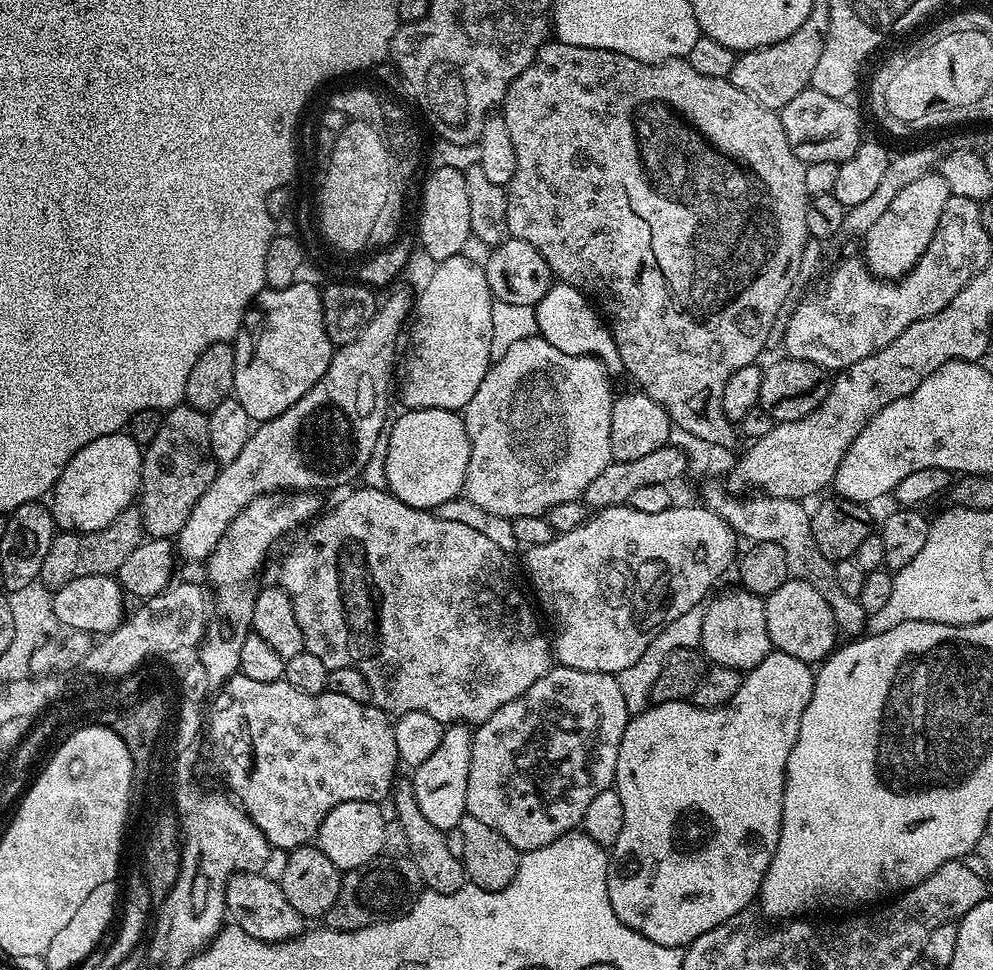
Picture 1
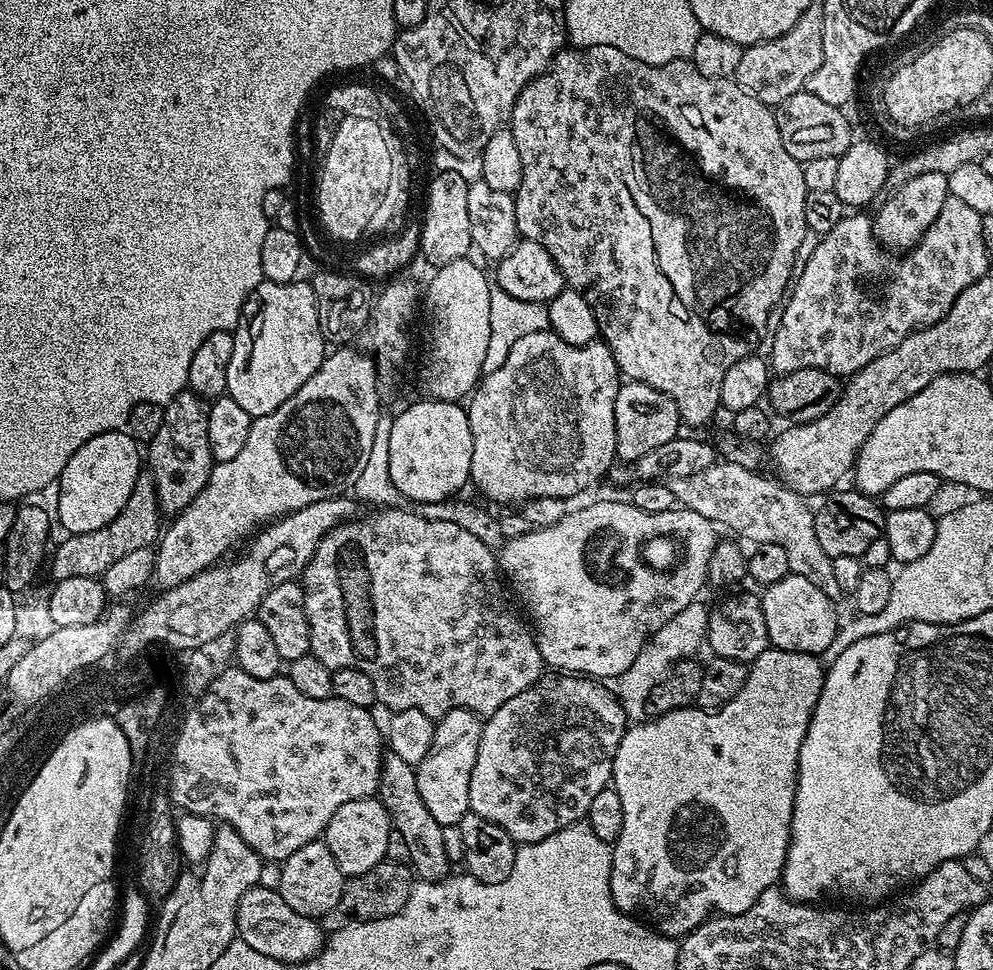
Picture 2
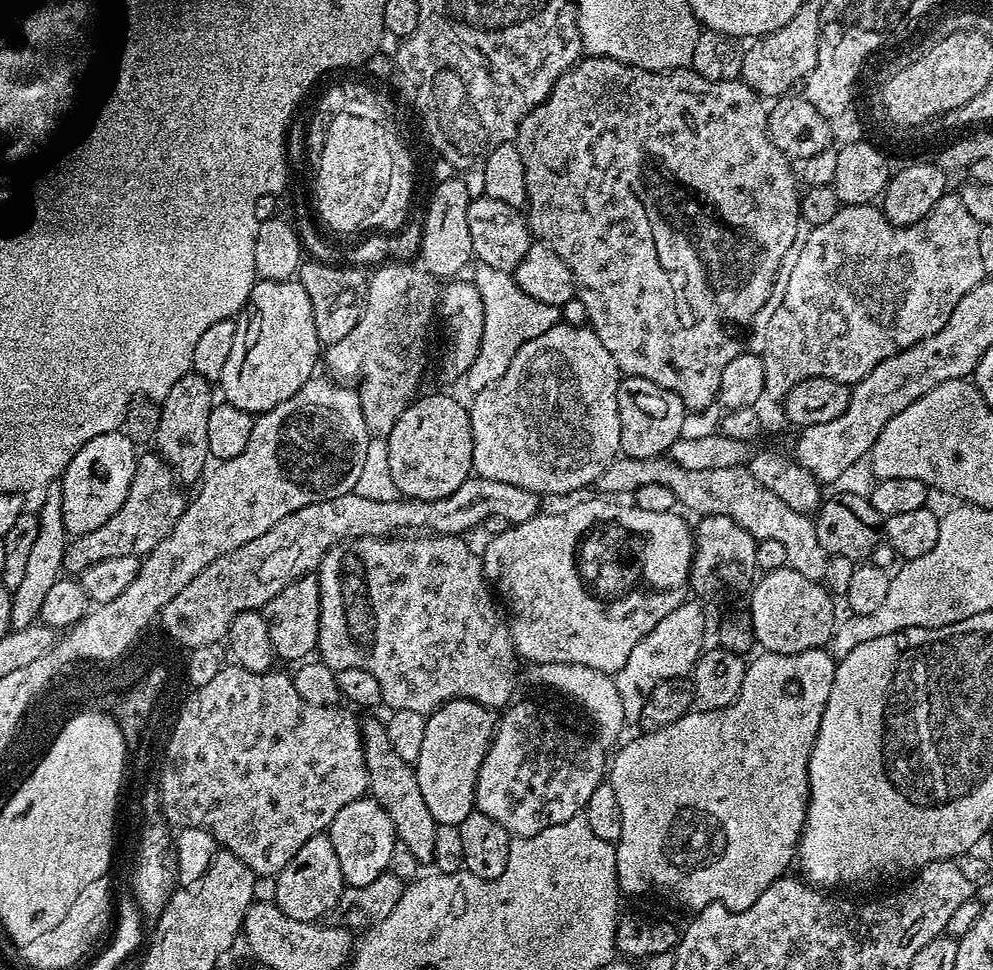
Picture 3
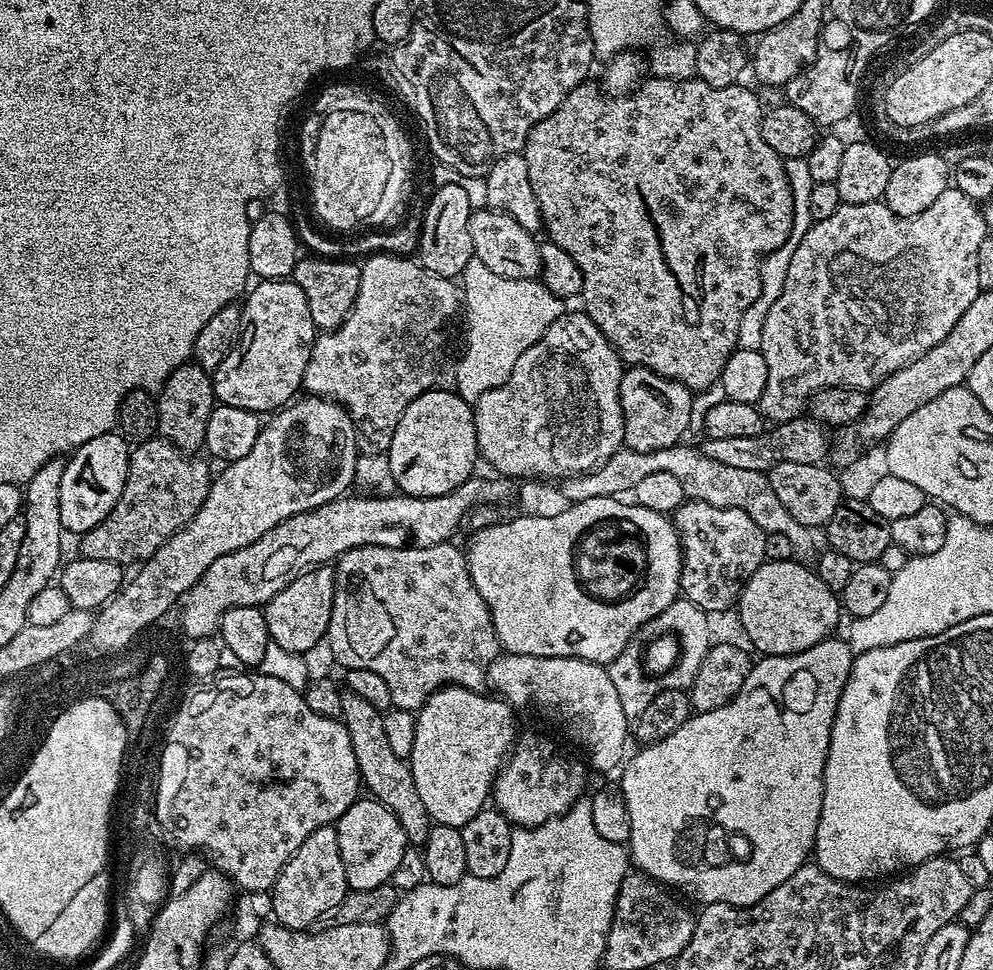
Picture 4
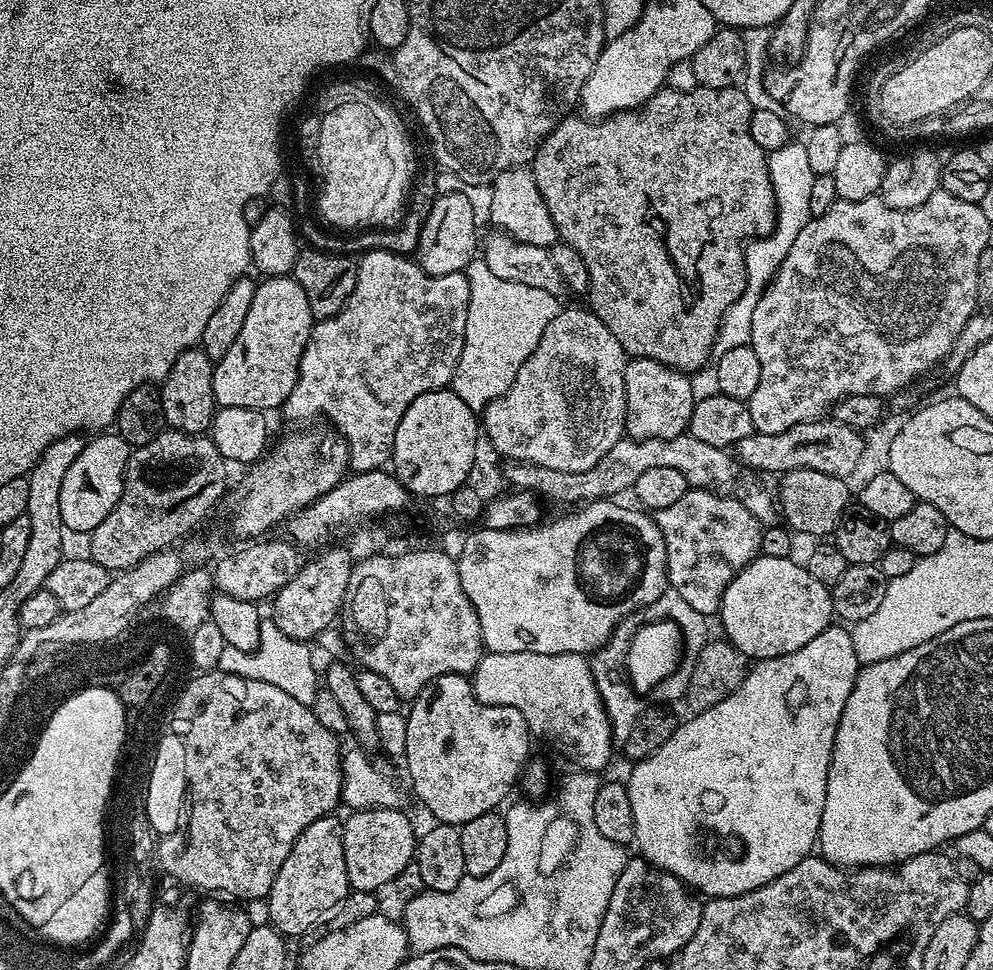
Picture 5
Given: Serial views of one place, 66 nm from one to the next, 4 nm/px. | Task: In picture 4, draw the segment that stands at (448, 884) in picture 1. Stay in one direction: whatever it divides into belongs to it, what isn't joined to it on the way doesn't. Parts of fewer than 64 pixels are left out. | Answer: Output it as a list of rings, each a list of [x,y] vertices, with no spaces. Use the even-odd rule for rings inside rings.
[[[341,691],[341,714],[339,719],[344,721],[350,734],[350,742],[354,745],[354,754],[358,758],[358,770],[365,789],[368,788],[373,797],[388,807],[398,818],[402,830],[408,835],[408,843],[412,846],[422,846],[427,842],[430,821],[426,814],[426,806],[422,806],[422,798],[418,795],[418,786],[414,786],[412,765],[408,760],[398,758],[394,754],[390,742],[386,739],[384,713],[379,712],[370,702],[358,698],[358,694]]]

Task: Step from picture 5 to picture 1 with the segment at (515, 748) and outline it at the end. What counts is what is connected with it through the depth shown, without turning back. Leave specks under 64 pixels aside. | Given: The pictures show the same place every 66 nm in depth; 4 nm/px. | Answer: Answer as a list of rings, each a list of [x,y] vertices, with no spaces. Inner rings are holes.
[[[463,722],[447,725],[442,742],[438,742],[434,754],[430,754],[430,758],[418,765],[410,776],[414,798],[418,798],[418,810],[422,810],[423,816],[445,833],[451,828],[459,828],[460,819],[466,815],[466,782],[470,778],[472,733],[473,729]]]

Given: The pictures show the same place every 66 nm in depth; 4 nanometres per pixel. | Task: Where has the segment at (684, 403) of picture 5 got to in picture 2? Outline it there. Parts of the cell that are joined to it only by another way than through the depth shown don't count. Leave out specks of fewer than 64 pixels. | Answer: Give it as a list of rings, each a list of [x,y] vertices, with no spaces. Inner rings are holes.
[[[637,380],[621,383],[614,398],[616,454],[621,461],[631,462],[642,458],[642,454],[650,454],[650,450],[658,450],[658,446],[677,439],[679,428],[682,428],[680,411],[670,397]]]

